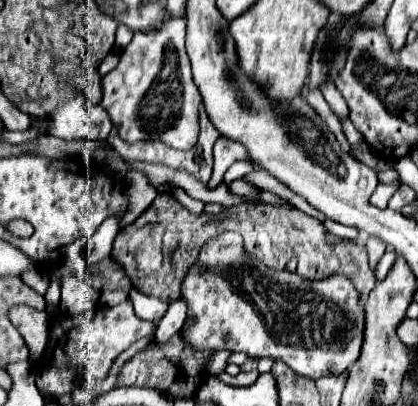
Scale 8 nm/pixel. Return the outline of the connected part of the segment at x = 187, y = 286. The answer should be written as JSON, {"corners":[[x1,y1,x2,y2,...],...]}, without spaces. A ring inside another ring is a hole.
{"corners":[[224,232,204,244,198,262,190,266,184,278,182,298,188,300,188,324,184,326,184,334,192,346,202,350,246,352,252,358,272,356,312,380,326,374,340,374,358,360,364,314,358,306,358,292,354,292,352,282,346,276,310,282,288,270,268,270,262,262,244,254,242,236,236,232]]}

